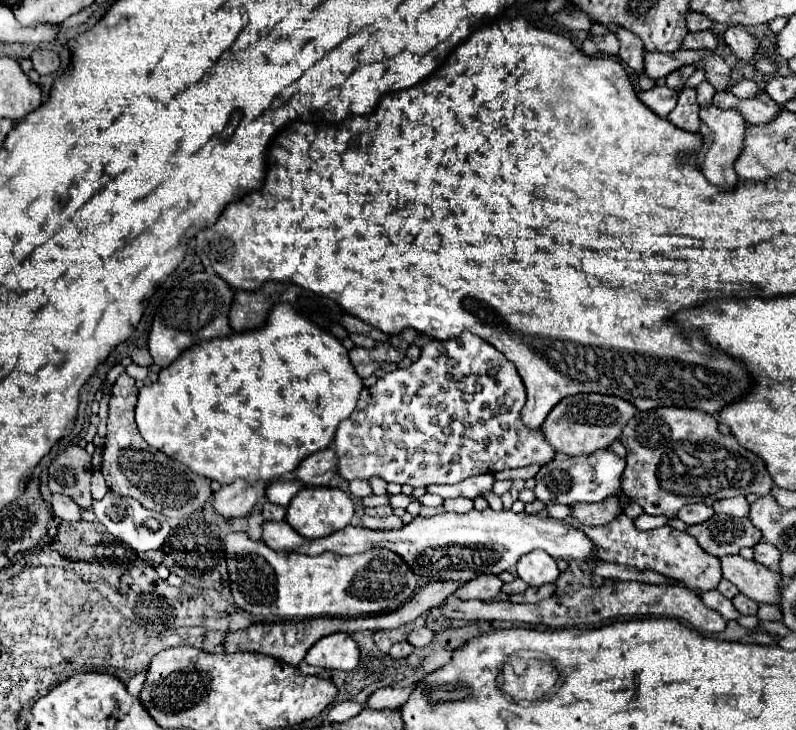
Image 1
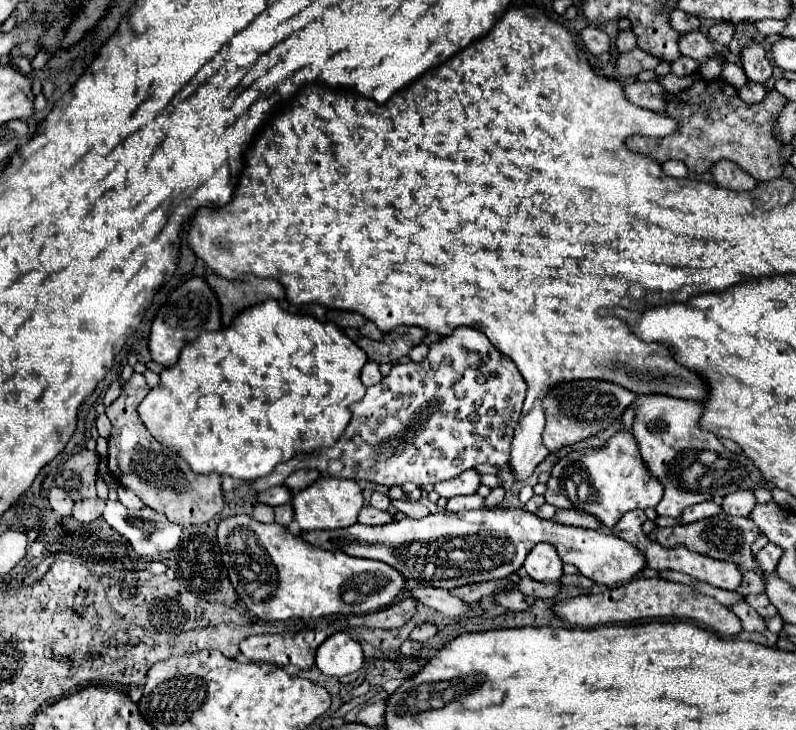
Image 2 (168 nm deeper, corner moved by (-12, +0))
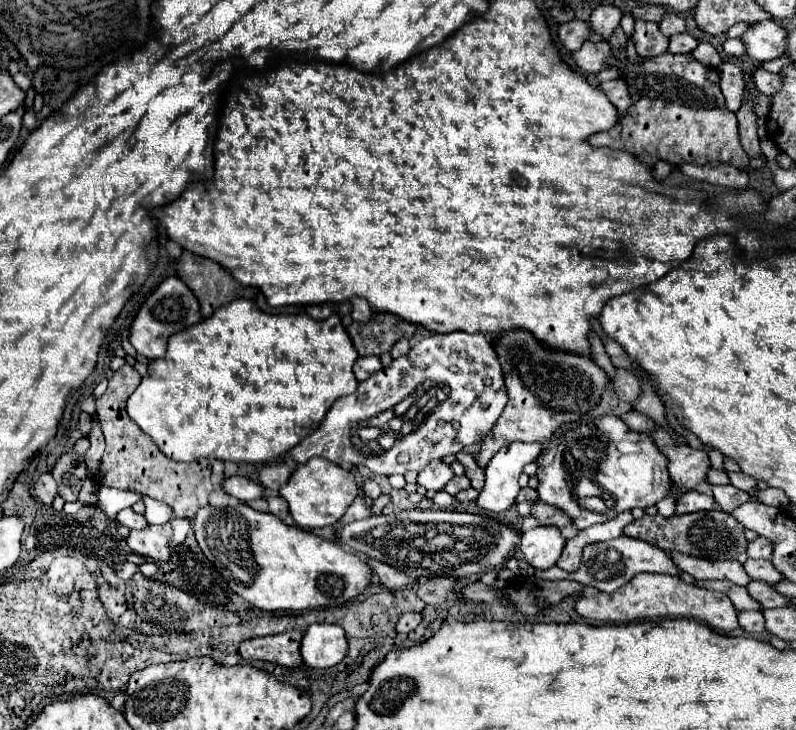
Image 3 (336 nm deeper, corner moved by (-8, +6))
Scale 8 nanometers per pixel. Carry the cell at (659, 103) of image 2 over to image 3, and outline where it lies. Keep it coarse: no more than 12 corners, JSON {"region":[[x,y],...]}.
{"region":[[623,81],[601,83],[599,89],[609,97],[619,113],[631,105]]}

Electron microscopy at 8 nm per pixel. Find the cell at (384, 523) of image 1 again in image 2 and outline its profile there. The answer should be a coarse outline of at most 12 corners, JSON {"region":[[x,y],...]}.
{"region":[[363,507],[359,523],[387,525],[393,519],[389,511]]}

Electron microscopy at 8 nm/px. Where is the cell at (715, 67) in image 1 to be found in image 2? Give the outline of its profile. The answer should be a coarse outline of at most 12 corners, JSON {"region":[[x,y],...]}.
{"region":[[701,31],[683,35],[679,49],[699,63],[723,57]]}

